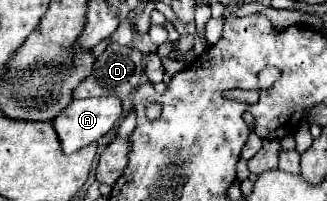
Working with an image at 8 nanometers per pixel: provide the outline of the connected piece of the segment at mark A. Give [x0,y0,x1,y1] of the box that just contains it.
[52,97,122,155]

